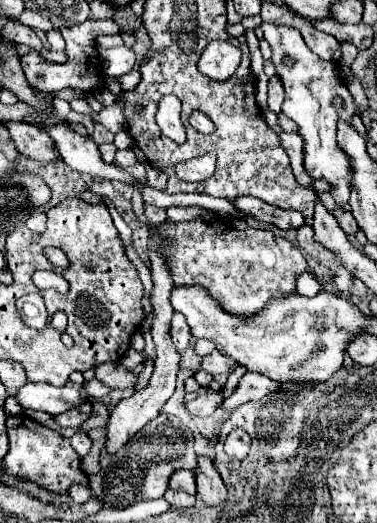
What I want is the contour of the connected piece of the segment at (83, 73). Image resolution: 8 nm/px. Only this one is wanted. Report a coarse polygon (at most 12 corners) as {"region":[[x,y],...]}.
{"region":[[111,18],[59,30],[67,62],[21,56],[27,82],[47,92],[103,84],[95,40],[117,34]]}

